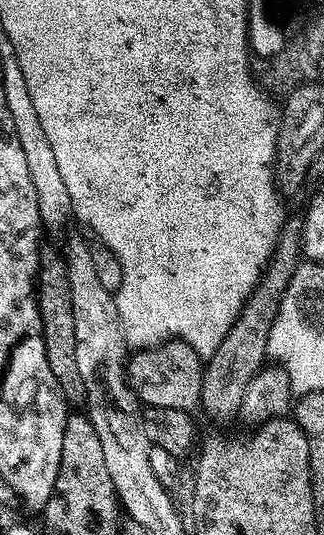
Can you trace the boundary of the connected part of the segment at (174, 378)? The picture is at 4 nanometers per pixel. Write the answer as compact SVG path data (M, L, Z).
M168 340L165 344L160 344L156 348L138 350L129 357L128 360L128 379L131 388L134 389L139 401L146 406L157 408L185 408L193 409L199 403L202 395L202 370L204 367L203 357L192 350L183 340Z

